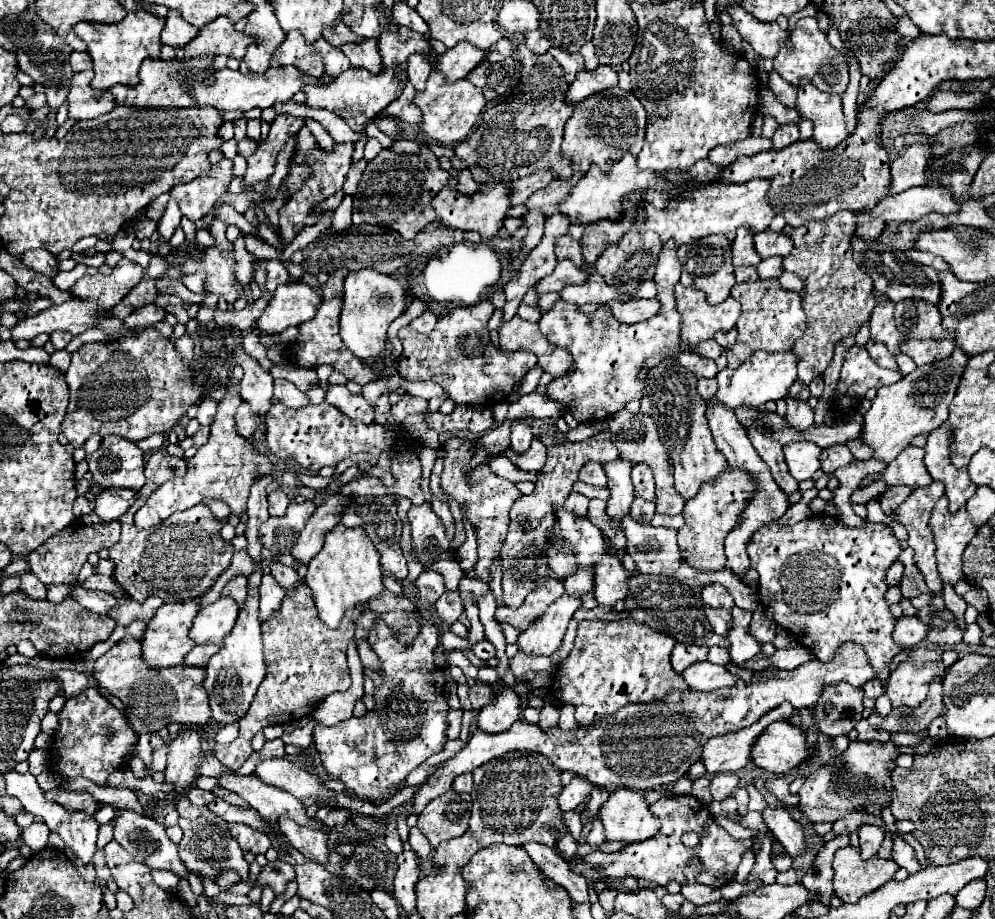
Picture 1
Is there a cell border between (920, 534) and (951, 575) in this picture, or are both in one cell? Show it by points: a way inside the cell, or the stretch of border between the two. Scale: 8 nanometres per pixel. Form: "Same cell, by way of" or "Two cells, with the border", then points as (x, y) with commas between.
Two cells, with the border (944, 495), (937, 500), (930, 517), (930, 529), (933, 531), (934, 545), (936, 545), (935, 558), (937, 570), (944, 585)

